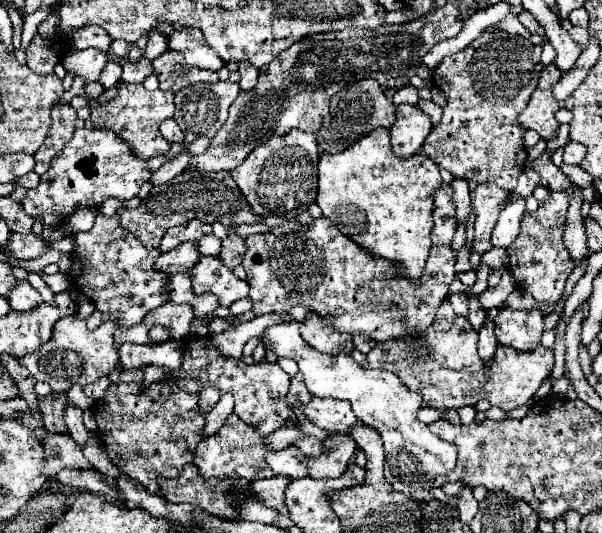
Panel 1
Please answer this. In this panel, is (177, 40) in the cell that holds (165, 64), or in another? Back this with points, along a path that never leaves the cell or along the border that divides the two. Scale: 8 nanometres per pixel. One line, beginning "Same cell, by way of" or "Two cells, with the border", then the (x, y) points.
Two cells, with the border (167, 50), (181, 53), (183, 55), (183, 60), (186, 60), (186, 63), (188, 65), (191, 65), (192, 67), (217, 72)

